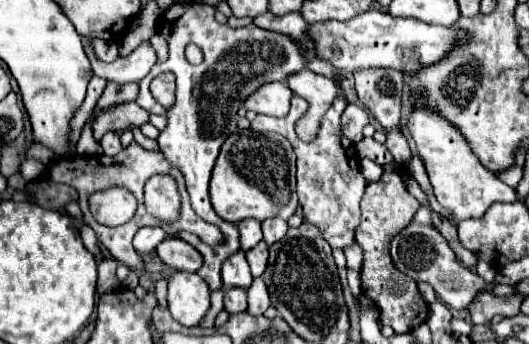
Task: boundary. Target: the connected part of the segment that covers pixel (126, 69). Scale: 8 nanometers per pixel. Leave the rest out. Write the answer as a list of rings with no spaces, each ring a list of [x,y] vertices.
[[[82,37],[82,43],[84,43],[88,59],[92,63],[94,75],[98,75],[98,77],[102,77],[106,81],[112,81],[116,85],[138,83],[140,79],[144,79],[150,73],[152,65],[156,63],[156,53],[148,45],[148,41],[142,43],[138,49],[134,49],[128,57],[116,57],[112,61],[112,65],[106,65],[106,63],[98,61],[98,57],[92,53],[88,37]]]

